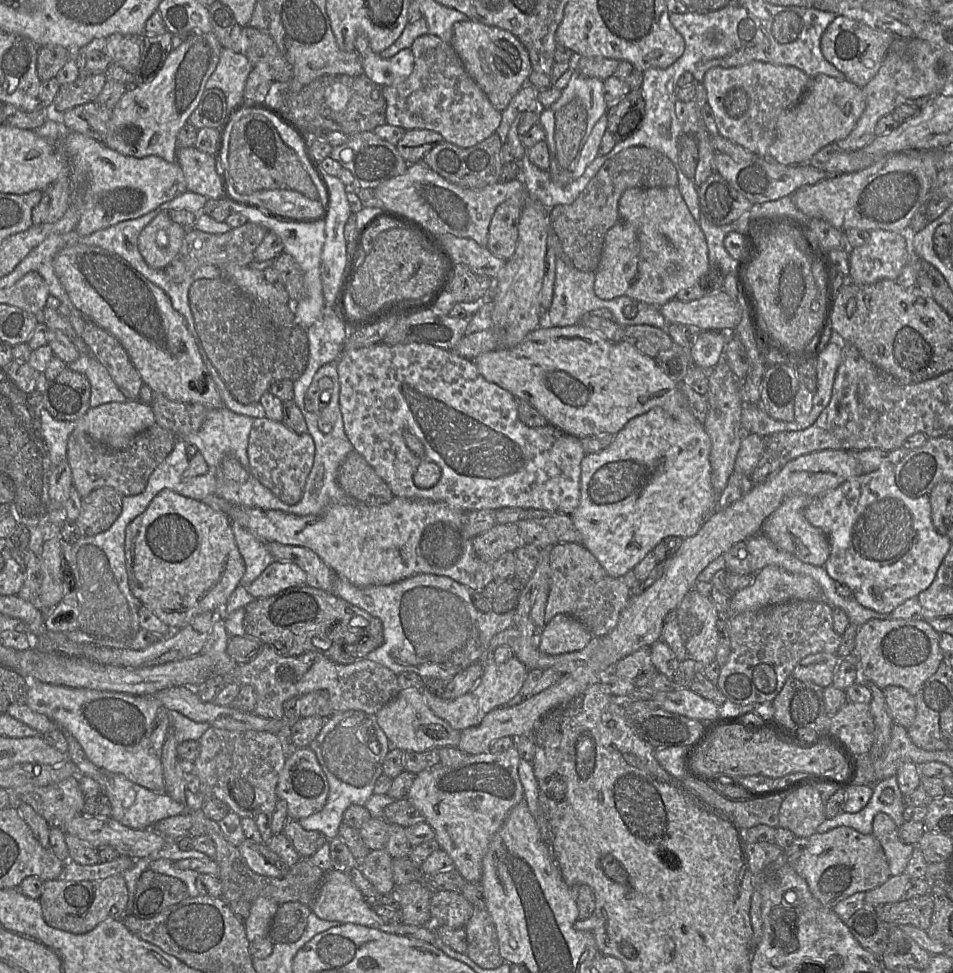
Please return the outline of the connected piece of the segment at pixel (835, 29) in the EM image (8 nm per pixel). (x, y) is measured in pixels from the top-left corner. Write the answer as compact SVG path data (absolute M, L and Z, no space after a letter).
M836 16L822 34L821 52L848 81L863 88L877 74L896 38L897 36L890 32L871 29L866 24L846 16Z

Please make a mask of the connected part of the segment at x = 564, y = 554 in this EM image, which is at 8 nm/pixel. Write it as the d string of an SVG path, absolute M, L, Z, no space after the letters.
M556 543L550 550L550 588L545 607L545 623L557 614L565 614L584 625L593 636L603 637L609 634L617 625L623 609L631 599L629 588L624 576L611 577L598 560L581 543Z

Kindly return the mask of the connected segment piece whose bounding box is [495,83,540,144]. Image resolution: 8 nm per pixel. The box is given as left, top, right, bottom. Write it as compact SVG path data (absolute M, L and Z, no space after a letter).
M526 83L510 101L508 107L501 111L501 122L495 133L499 136L502 144L507 141L511 124L520 113L539 112L538 92L533 85Z

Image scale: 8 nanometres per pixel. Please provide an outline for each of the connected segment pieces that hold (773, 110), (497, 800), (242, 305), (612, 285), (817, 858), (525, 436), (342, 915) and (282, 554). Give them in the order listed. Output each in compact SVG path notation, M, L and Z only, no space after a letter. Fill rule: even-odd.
M752 61L731 68L712 67L705 73L702 83L719 134L756 156L769 157L778 117L800 103L810 82L811 77L794 66Z
M516 745L500 754L485 752L469 755L455 766L437 766L416 775L408 792L408 801L419 810L435 831L435 840L448 853L462 877L480 883L482 861L492 836L500 829L509 812L522 799Z
M224 276L195 280L189 288L188 298L195 330L203 350L231 394L240 403L260 402L261 396L269 390L273 382L284 379L295 381L303 374L309 358L307 329L295 323L275 323L260 301Z
M678 187L629 188L619 199L619 221L606 233L594 292L603 300L627 296L657 307L675 298L680 290L694 286L709 268L704 233L691 215Z
M846 826L811 835L803 854L790 865L806 880L812 895L830 908L857 892L867 892L881 886L891 877L879 841L872 834L864 835Z
M377 343L368 347L343 351L336 363L340 384L339 407L345 434L353 450L359 453L375 470L377 475L388 485L393 496L445 502L461 511L520 507L524 509L543 509L570 515L579 505L581 462L586 455L580 438L549 423L543 427L529 427L524 424L518 415L516 397L496 383L487 381L478 371L474 361L465 359L453 351L428 344L409 343L390 346ZM404 431L409 431L420 440L424 447L425 457L440 468L440 478L434 486L419 488L414 484L413 475L422 460L411 453L405 444Z
M326 871L320 892L309 908L323 920L354 923L388 932L388 926L367 904L346 872Z
M266 542L266 548L275 561L292 562L307 574L307 586L332 592L335 573L312 550L306 547Z

